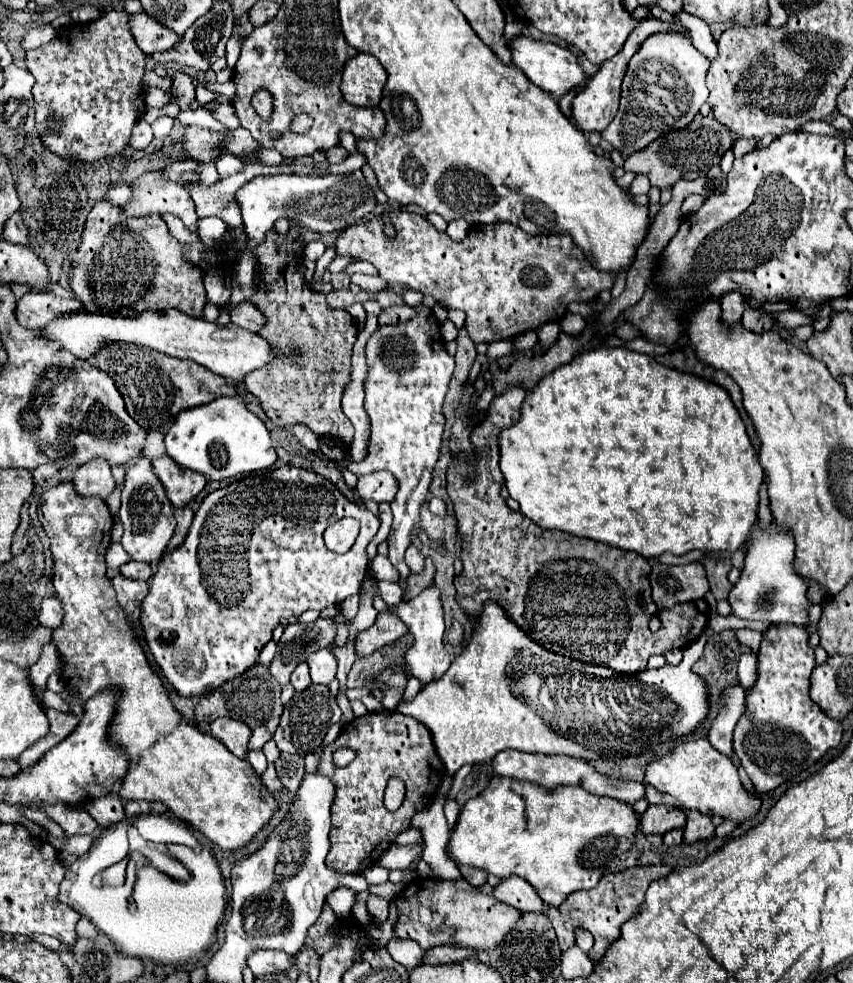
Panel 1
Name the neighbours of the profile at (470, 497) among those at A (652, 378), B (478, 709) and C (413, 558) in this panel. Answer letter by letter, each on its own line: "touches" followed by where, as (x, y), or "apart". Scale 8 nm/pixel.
A: touches (583, 536)
B: touches (550, 649)
C: apart

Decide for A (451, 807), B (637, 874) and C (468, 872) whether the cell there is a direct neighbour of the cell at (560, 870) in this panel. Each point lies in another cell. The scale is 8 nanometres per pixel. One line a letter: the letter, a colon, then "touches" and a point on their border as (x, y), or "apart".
A: touches (457, 820)
B: touches (578, 890)
C: touches (471, 865)

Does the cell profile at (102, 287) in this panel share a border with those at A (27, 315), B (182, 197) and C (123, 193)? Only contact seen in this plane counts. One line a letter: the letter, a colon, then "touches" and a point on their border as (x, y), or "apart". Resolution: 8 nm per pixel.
A: touches (79, 301)
B: touches (136, 217)
C: touches (111, 202)

